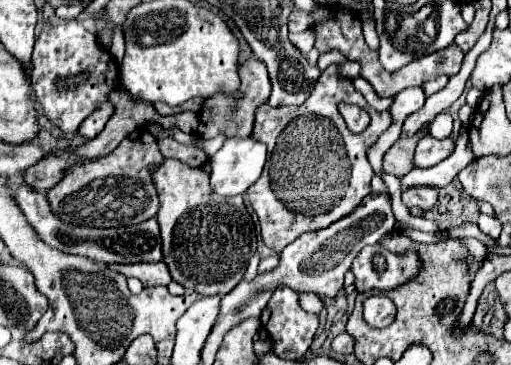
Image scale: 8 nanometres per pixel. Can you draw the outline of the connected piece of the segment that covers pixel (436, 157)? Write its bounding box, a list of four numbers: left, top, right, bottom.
[414,133,454,167]

